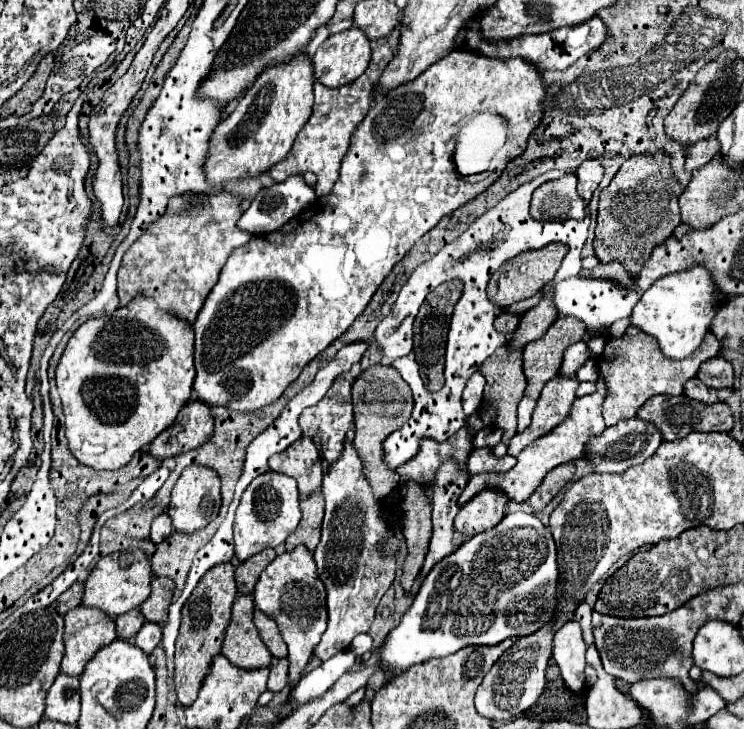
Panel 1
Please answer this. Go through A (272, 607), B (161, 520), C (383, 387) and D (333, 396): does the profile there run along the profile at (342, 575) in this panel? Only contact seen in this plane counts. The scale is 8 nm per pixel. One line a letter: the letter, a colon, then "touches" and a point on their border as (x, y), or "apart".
A: touches (325, 601)
B: apart
C: touches (363, 469)
D: touches (341, 452)

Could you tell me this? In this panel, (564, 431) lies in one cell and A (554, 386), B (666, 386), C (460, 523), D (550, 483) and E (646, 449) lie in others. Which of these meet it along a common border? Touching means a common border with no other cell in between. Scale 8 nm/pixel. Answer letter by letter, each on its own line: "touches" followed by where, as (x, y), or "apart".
A: touches (548, 431)
B: touches (603, 401)
C: touches (483, 490)
D: touches (545, 476)
E: touches (590, 439)

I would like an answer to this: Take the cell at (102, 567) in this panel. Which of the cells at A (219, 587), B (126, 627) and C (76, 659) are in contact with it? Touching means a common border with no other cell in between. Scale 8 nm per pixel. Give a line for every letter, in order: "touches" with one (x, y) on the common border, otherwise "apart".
A: apart
B: touches (126, 611)
C: touches (99, 609)

